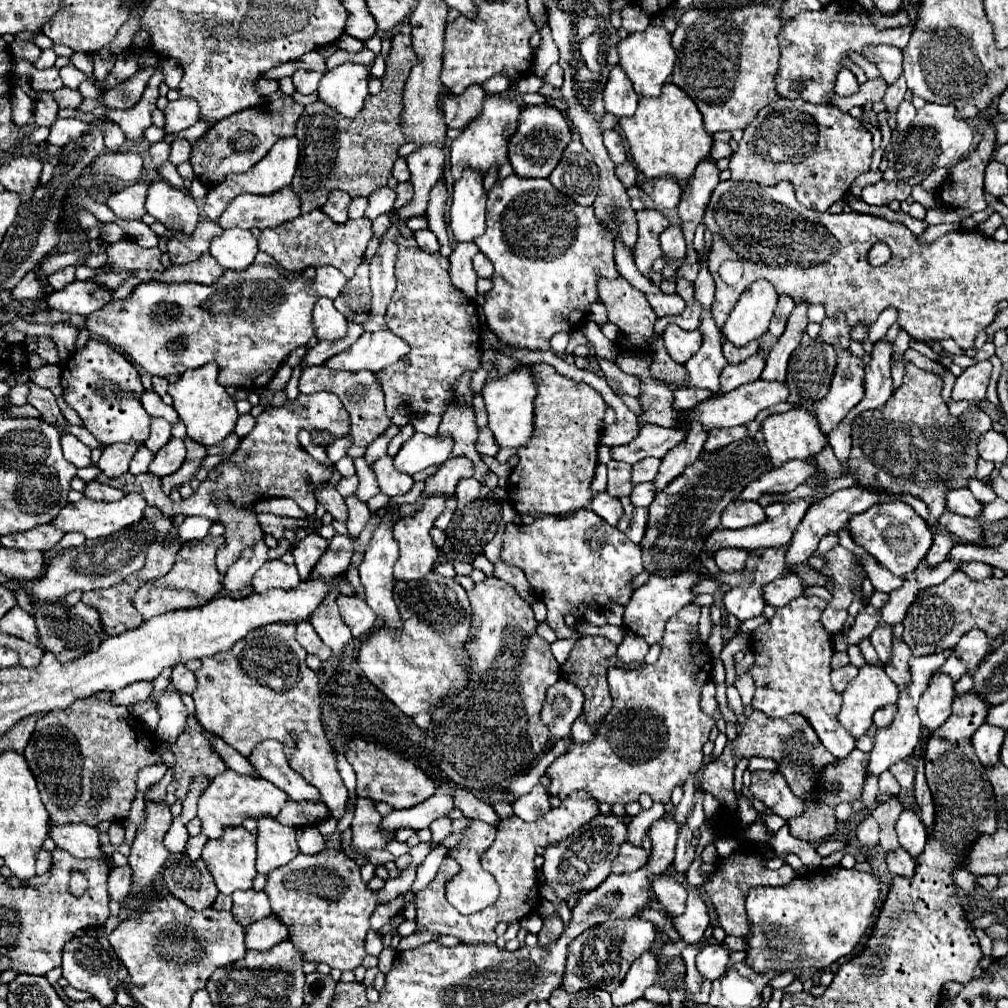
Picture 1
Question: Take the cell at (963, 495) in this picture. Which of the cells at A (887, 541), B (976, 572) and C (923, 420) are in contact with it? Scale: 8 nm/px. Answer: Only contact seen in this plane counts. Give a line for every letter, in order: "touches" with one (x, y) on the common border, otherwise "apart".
A: apart
B: apart
C: touches (948, 492)

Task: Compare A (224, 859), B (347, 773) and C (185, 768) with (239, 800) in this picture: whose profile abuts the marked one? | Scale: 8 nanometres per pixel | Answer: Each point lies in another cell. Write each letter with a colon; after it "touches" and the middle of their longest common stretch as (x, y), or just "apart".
A: touches (223, 832)
B: apart
C: touches (218, 773)

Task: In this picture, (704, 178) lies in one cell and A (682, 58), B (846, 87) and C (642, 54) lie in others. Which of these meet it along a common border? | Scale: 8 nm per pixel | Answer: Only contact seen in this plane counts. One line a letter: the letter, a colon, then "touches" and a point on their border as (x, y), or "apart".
A: apart
B: apart
C: apart

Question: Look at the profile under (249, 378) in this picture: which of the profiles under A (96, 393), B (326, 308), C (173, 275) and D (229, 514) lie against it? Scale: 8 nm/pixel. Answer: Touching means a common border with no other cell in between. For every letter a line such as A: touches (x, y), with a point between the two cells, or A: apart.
A: touches (119, 351)
B: touches (311, 312)
C: touches (194, 281)
D: apart

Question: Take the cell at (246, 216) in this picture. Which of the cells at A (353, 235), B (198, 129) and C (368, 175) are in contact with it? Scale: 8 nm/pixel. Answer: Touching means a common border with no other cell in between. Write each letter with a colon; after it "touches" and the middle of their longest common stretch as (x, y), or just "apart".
A: touches (282, 223)
B: apart
C: touches (298, 197)

